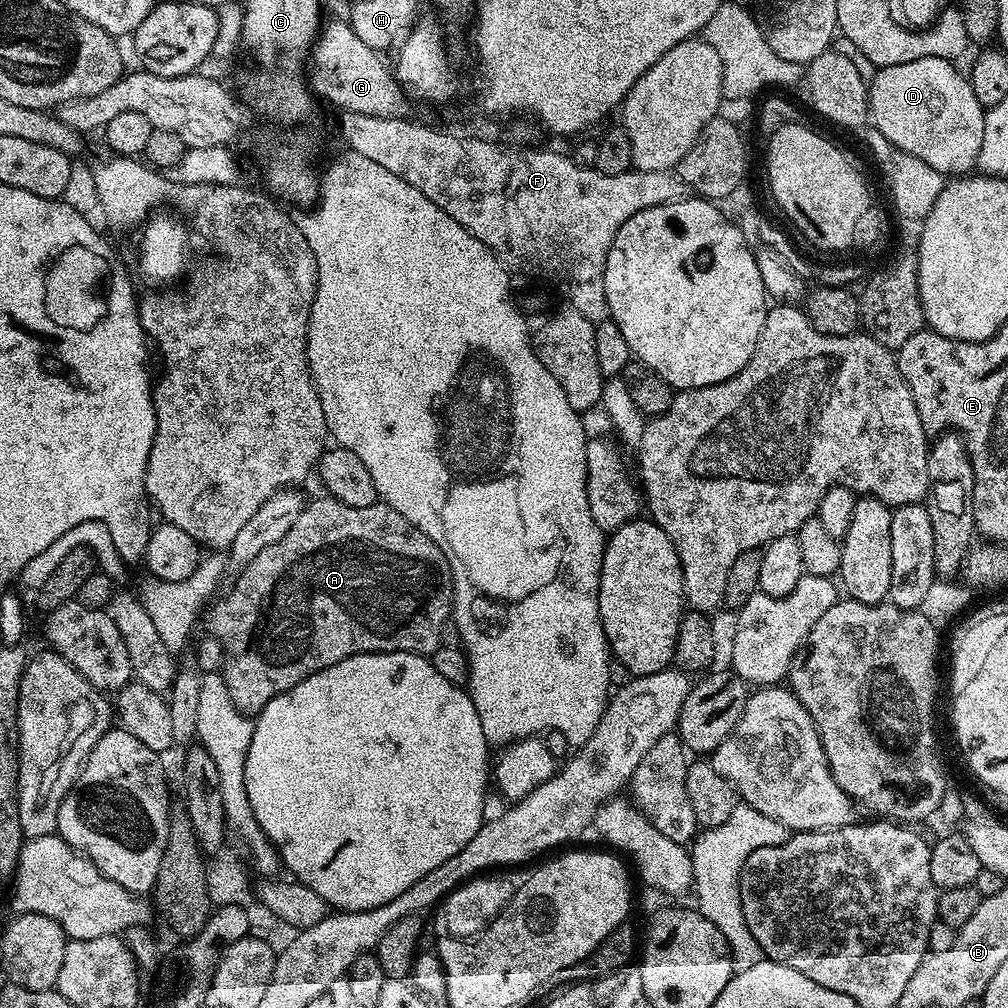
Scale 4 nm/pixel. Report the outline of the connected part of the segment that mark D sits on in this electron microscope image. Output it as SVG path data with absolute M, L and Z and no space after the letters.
M914 58L894 66L877 67L868 84L868 110L875 131L881 132L898 150L922 158L926 166L943 172L945 177L959 178L977 167L976 159L982 150L985 108L978 102L967 75L955 68L952 60L942 58Z

